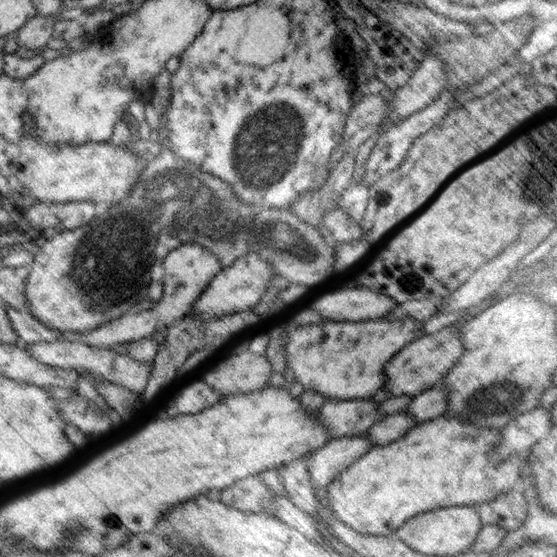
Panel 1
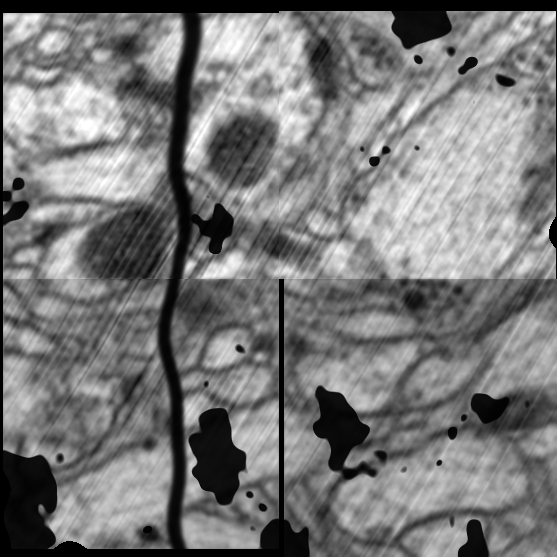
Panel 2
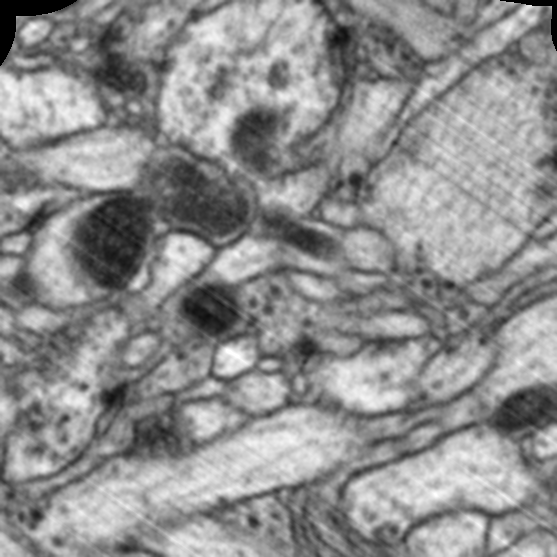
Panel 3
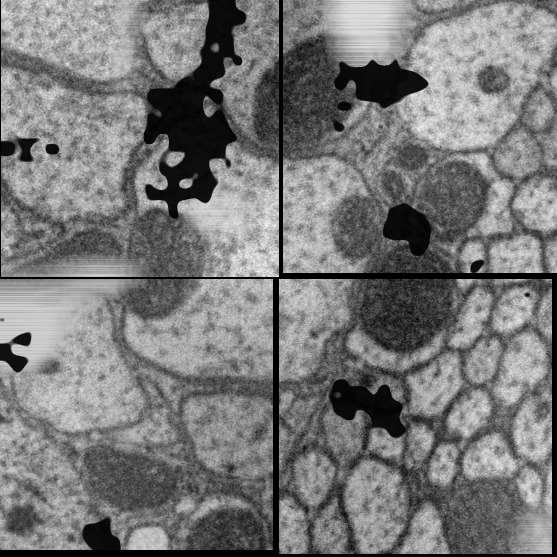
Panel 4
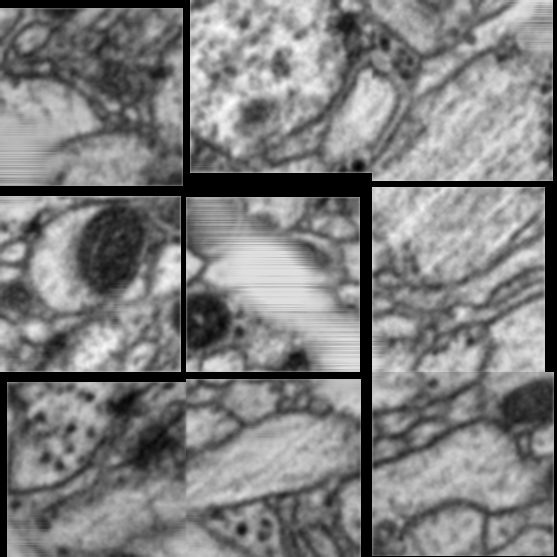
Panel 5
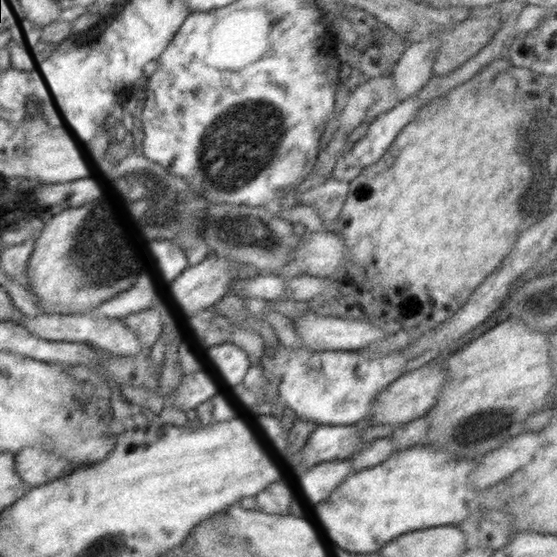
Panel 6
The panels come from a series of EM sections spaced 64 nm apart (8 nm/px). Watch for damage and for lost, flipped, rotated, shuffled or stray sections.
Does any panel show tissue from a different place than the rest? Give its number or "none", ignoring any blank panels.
4

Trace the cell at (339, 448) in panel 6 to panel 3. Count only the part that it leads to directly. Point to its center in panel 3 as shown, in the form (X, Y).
(393, 427)

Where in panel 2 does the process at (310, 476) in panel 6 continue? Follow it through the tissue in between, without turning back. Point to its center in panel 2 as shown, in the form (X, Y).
(353, 458)

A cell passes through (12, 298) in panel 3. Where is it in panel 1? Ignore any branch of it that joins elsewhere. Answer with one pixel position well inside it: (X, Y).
(10, 283)

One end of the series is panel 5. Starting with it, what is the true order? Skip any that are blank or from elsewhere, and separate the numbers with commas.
5, 3, 2, 1, 6

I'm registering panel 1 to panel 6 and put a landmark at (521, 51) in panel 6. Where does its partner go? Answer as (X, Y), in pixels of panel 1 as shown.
(543, 69)

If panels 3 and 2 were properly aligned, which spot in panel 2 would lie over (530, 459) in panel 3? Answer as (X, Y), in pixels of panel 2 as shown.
(530, 458)

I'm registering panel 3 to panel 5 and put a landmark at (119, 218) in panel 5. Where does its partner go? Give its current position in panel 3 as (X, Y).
(124, 209)

